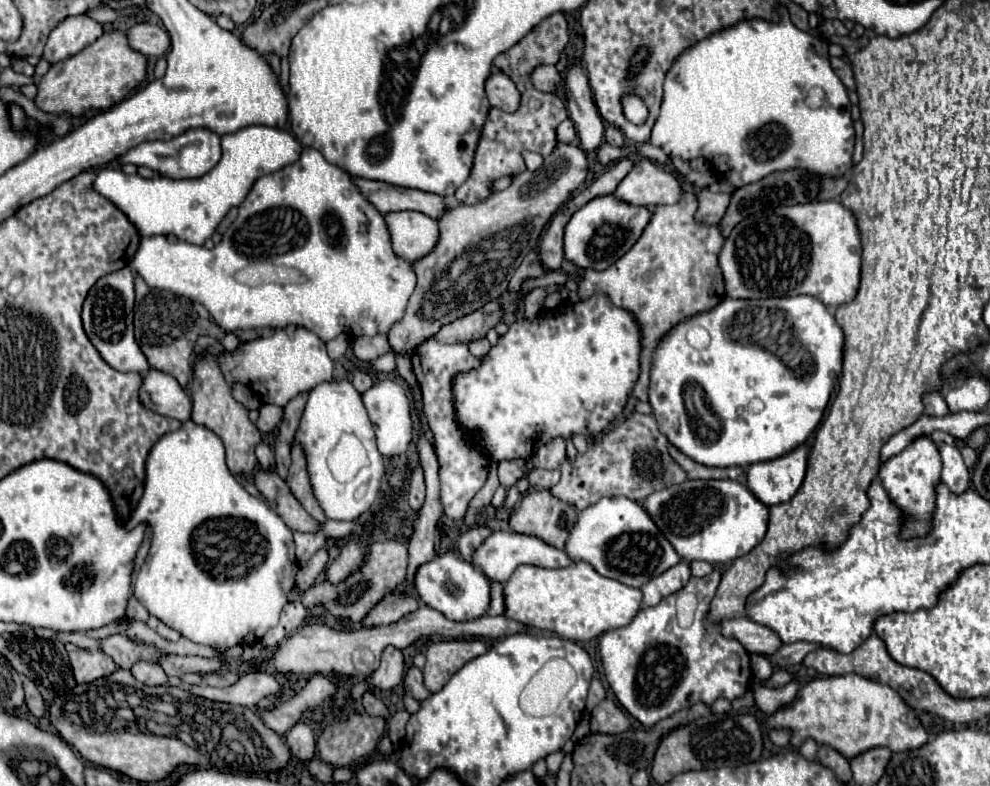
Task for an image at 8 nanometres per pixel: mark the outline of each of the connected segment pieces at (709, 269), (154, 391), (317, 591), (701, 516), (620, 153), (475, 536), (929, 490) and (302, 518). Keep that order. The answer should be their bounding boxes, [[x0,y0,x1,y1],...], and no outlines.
[[579,192,725,400],[139,370,191,422],[303,540,407,620],[641,480,769,564],[597,142,637,166],[455,526,491,562],[879,438,941,538],[255,470,321,532]]

